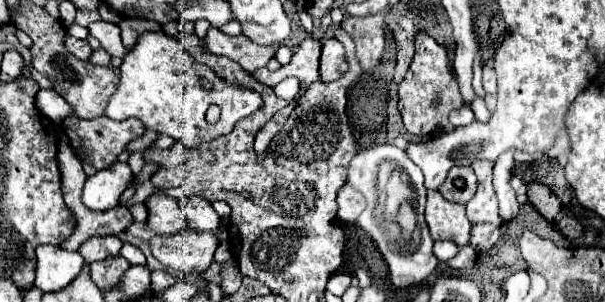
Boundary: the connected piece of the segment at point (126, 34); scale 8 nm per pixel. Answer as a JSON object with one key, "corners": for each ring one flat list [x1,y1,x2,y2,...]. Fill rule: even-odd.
{"corners":[[121,19,119,21,119,29,121,29,121,39,123,39,123,45,125,47,133,47,139,39,141,33,145,31,161,31,161,25,155,23,155,21,149,21,149,19]]}

